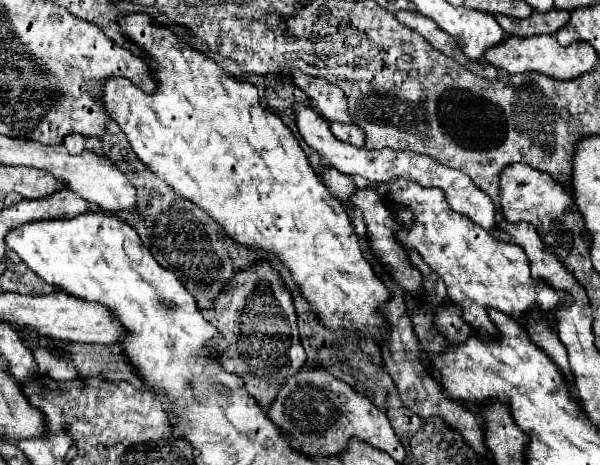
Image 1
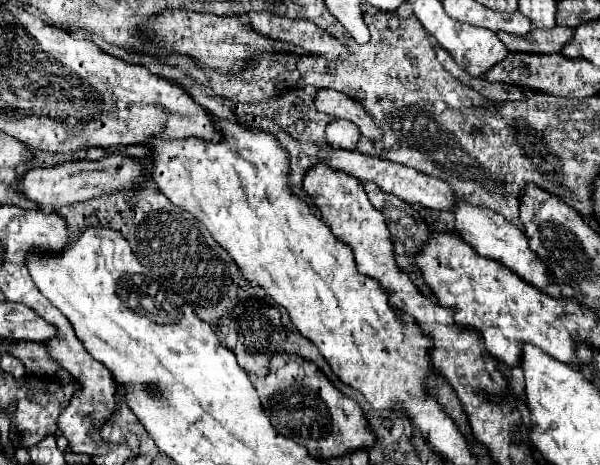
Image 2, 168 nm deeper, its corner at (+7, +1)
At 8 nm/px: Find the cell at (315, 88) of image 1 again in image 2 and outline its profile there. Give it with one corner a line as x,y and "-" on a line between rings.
319,88
315,94
315,108
333,118
345,118
345,120
357,124
361,134
367,136
369,140
381,138
381,132
377,130
377,126
373,126
373,120
365,114
363,106
339,90

